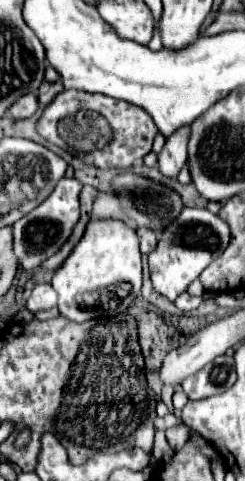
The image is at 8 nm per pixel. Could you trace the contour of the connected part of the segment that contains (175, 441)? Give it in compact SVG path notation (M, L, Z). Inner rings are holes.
M180 426L180 428L166 430L166 440L168 440L172 450L180 450L186 444L186 440L188 440L188 428Z

